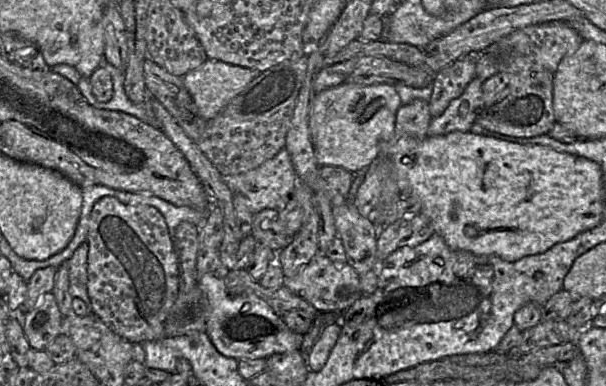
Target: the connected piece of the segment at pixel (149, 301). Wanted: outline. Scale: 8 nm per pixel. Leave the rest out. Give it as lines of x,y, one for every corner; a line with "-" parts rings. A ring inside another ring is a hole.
103,196
93,206
87,233
88,282
91,313
132,344
164,338
164,323
179,294
179,269
172,238
162,214
150,205
128,205

